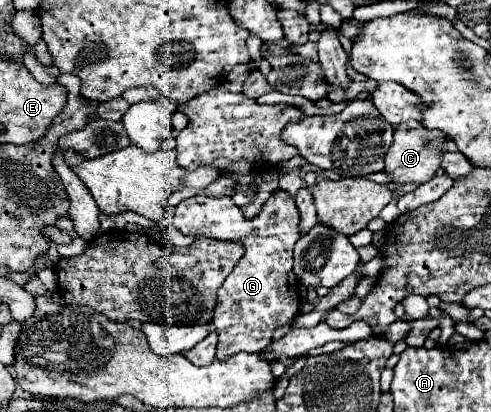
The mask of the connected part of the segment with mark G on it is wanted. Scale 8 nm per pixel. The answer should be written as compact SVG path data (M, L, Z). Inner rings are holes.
M278 189L270 195L270 199L262 205L260 213L254 215L252 219L244 217L242 207L234 205L232 197L206 197L206 195L196 195L190 197L186 201L182 201L176 207L176 229L182 235L190 235L190 237L212 237L212 239L220 239L220 241L238 241L244 247L244 255L242 259L236 263L234 271L226 277L226 281L222 283L222 287L218 289L218 297L216 297L216 307L214 307L214 315L212 315L212 325L216 327L218 333L218 347L216 347L216 359L224 359L230 357L238 351L264 351L266 345L272 339L272 331L280 325L292 323L294 315L300 309L300 283L296 279L296 275L292 273L292 249L294 243L300 239L300 211L294 203L294 199Z

